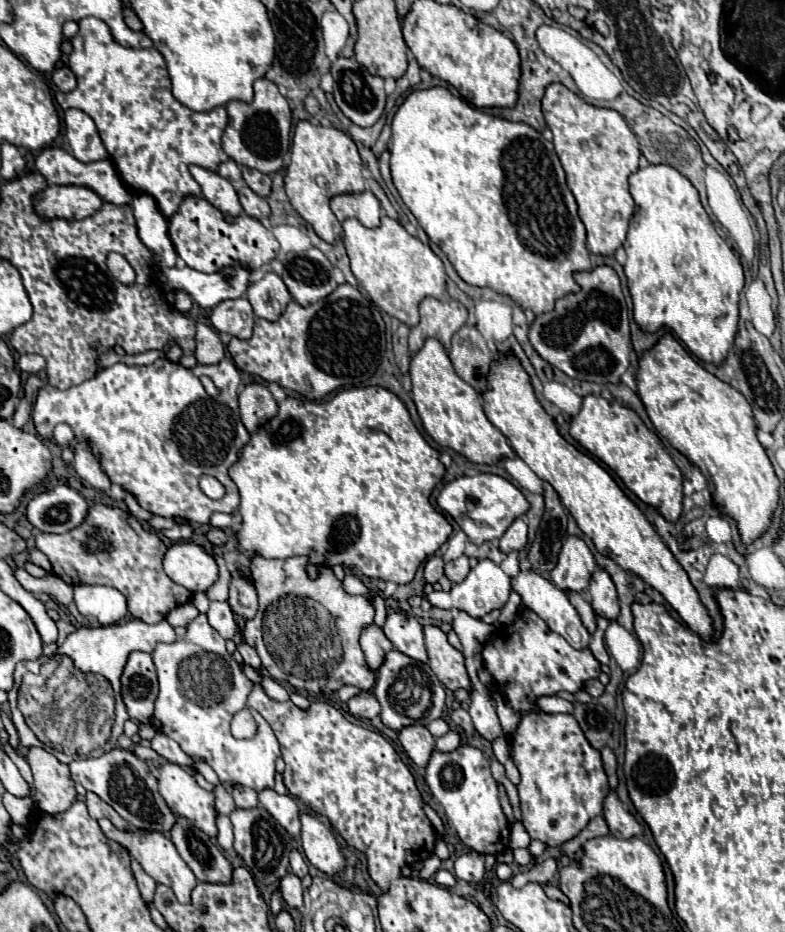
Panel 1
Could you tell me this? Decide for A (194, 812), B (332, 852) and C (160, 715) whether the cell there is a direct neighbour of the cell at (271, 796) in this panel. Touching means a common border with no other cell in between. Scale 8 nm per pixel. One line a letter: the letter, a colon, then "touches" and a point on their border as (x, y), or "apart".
A: apart
B: touches (300, 826)
C: touches (264, 787)

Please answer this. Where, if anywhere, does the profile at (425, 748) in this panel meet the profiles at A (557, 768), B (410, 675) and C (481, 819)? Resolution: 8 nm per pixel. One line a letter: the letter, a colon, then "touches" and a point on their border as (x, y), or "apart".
A: apart
B: touches (411, 724)
C: touches (429, 758)

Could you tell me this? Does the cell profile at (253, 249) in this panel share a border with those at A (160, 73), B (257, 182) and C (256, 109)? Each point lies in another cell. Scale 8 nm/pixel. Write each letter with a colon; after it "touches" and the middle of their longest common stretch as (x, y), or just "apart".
A: touches (180, 201)
B: apart
C: apart

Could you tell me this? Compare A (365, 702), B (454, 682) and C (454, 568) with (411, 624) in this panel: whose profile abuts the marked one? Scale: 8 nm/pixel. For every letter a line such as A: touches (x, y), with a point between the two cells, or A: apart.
A: apart
B: touches (424, 644)
C: apart

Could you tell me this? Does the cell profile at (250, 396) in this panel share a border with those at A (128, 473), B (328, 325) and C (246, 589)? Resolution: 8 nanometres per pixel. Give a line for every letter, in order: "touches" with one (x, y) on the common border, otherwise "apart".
A: touches (240, 415)
B: touches (260, 381)
C: apart

